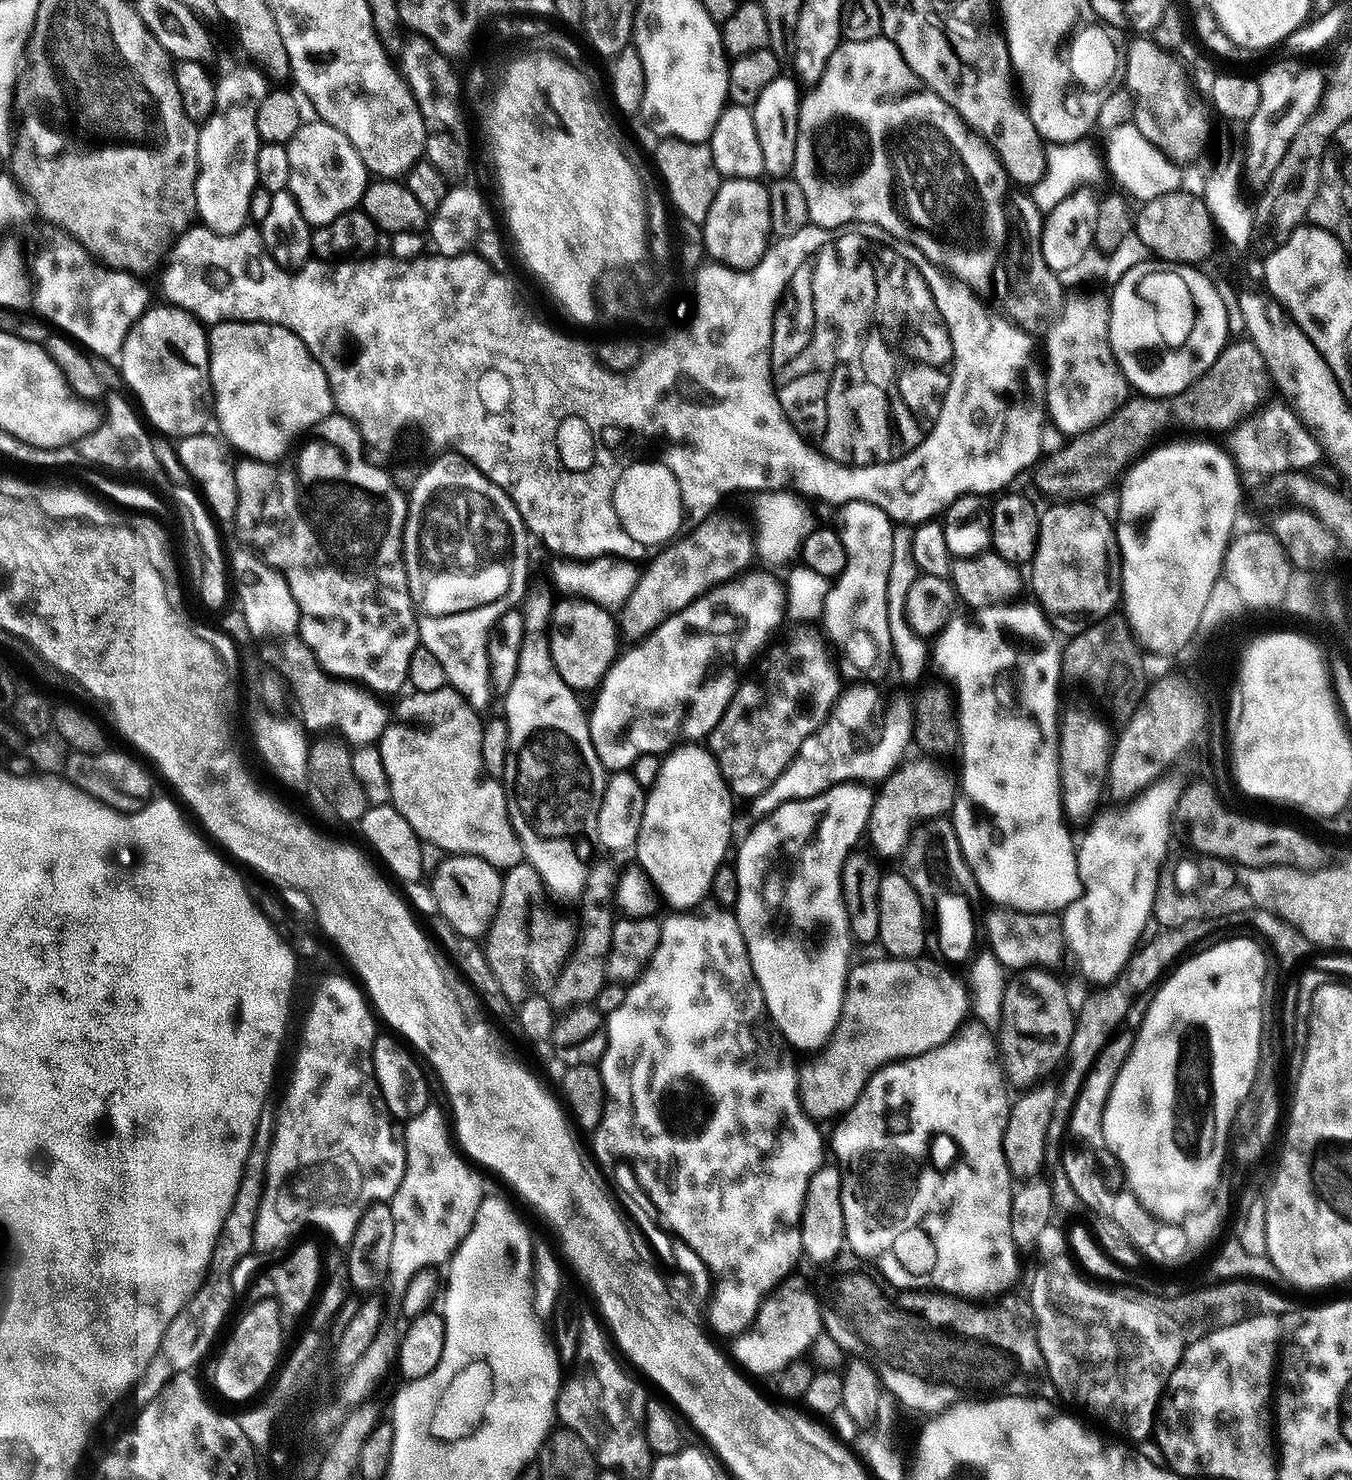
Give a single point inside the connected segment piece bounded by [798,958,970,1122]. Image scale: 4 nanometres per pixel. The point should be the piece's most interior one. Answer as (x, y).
(893, 1009)

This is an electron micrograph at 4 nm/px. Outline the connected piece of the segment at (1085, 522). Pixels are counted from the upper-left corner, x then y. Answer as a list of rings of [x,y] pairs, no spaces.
[[[1056,502],[1053,508],[1040,512],[1038,542],[1030,561],[1032,592],[1045,616],[1057,633],[1071,638],[1092,624],[1117,611],[1122,600],[1120,591],[1120,547],[1116,545],[1113,521],[1104,512],[1091,508],[1088,502]]]

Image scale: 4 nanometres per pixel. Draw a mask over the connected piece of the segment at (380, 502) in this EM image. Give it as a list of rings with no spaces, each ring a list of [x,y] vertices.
[[[333,414],[327,416],[322,422],[318,422],[307,439],[295,449],[295,452],[287,462],[276,463],[247,458],[235,461],[234,486],[237,490],[238,502],[234,527],[236,527],[237,534],[240,535],[241,542],[244,543],[241,545],[251,546],[259,555],[268,552],[268,557],[264,559],[265,562],[272,568],[277,568],[279,572],[283,572],[284,578],[290,586],[290,594],[296,592],[294,602],[298,602],[298,610],[304,608],[304,615],[300,617],[298,629],[299,639],[303,640],[307,648],[314,654],[316,663],[323,672],[335,676],[338,680],[355,682],[357,685],[367,688],[369,692],[385,694],[384,692],[397,691],[396,693],[399,693],[401,691],[399,688],[408,684],[410,654],[414,654],[414,650],[421,647],[420,631],[416,621],[418,613],[410,598],[408,579],[404,569],[404,523],[408,513],[408,496],[392,481],[391,473],[386,470],[378,470],[378,466],[368,460],[368,457],[365,456],[364,440],[360,437],[360,429],[357,428],[354,421],[349,420],[346,416]]]

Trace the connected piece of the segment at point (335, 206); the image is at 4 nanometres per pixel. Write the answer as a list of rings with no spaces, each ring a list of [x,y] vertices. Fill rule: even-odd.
[[[312,118],[309,124],[308,121],[301,123],[298,134],[290,138],[286,147],[290,154],[290,182],[286,191],[298,202],[302,218],[313,228],[334,222],[338,214],[353,211],[363,201],[370,173],[342,130],[334,130],[326,121]]]

